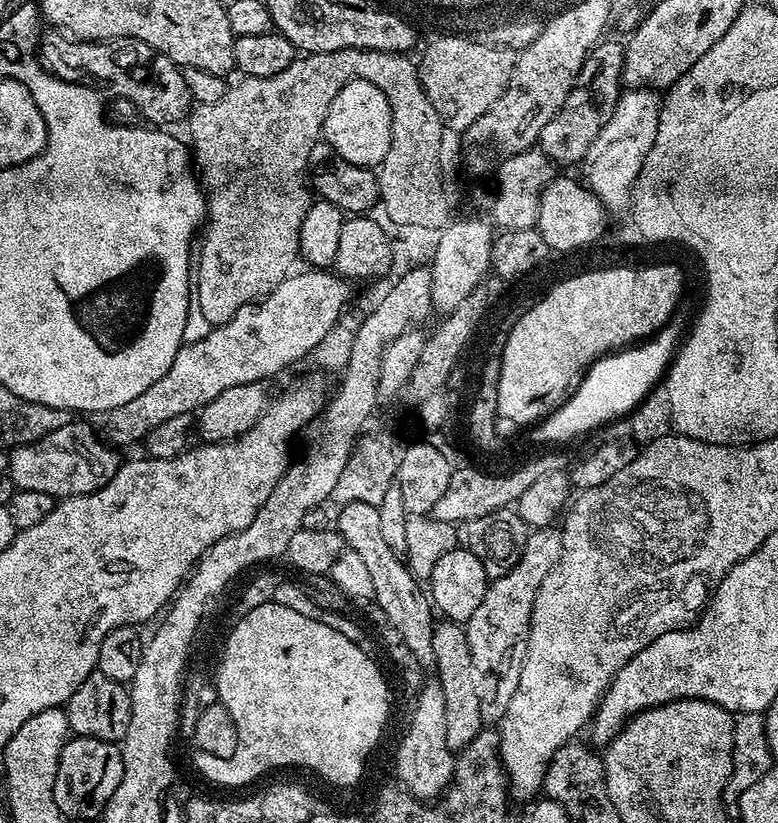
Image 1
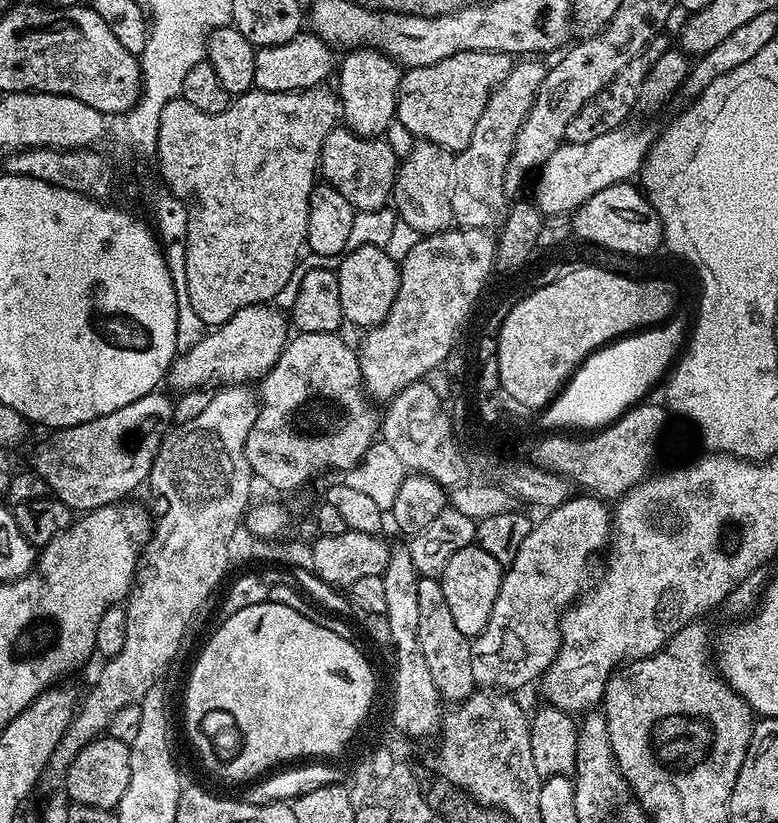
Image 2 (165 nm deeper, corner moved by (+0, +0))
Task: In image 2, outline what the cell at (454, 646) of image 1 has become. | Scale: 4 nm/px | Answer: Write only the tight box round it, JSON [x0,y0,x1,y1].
[418,576,477,702]

